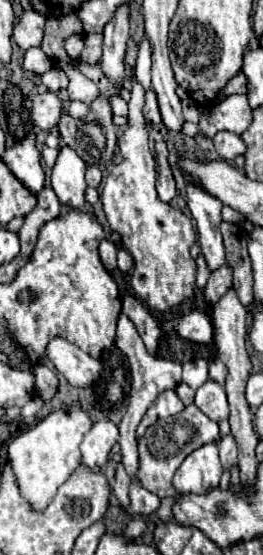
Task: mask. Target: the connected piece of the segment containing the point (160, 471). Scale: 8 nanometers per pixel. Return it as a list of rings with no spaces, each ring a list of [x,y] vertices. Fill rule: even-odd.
[[[195,404],[191,406],[185,406],[183,412],[175,414],[175,416],[169,416],[167,420],[157,420],[151,428],[147,428],[145,436],[139,440],[139,478],[141,478],[141,484],[157,494],[159,498],[165,498],[165,496],[177,496],[173,484],[171,484],[171,478],[175,474],[175,470],[179,468],[179,464],[195,450],[195,448],[201,448],[203,444],[211,444],[211,442],[217,442],[219,438],[219,426],[217,422],[209,420]]]

